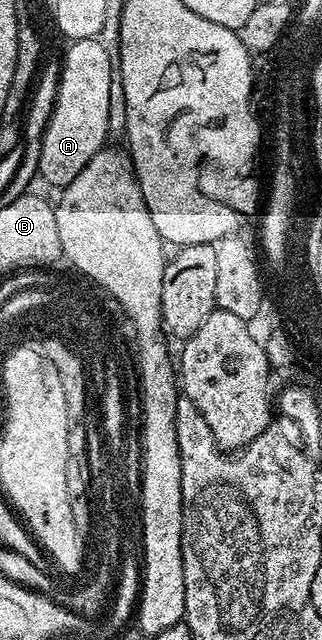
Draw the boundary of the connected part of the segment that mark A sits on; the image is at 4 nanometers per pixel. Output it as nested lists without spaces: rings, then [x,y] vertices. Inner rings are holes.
[[[95,37],[71,42],[64,53],[64,66],[60,69],[60,85],[55,86],[56,103],[52,118],[44,128],[40,152],[41,178],[45,177],[55,187],[70,182],[94,159],[99,149],[105,148],[107,120],[109,118],[110,64],[102,43]]]

